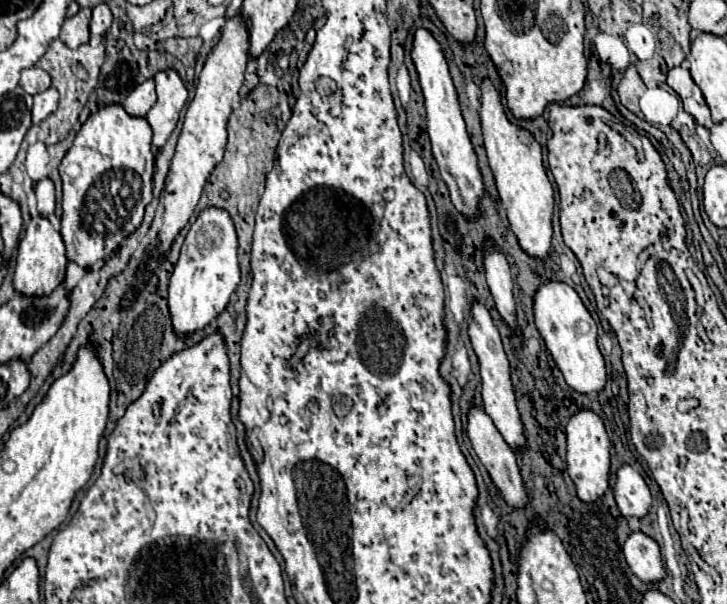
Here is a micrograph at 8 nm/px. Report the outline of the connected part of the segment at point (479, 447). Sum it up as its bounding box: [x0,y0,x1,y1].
[467,404,527,506]

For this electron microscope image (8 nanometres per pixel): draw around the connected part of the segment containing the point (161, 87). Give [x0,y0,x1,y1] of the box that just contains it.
[147,68,187,148]

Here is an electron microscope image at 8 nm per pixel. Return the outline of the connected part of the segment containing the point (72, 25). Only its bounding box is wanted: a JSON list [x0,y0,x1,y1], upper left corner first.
[61,8,91,48]

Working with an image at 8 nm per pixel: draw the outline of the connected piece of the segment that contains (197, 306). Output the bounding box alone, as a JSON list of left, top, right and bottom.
[169,208,239,336]

